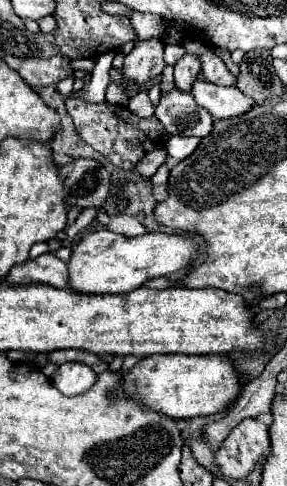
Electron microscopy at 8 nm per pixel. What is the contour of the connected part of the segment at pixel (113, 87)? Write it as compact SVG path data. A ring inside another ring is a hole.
M111 83L111 85L107 87L107 103L117 103L117 105L127 105L127 103L129 103L127 91L123 89L123 85Z

